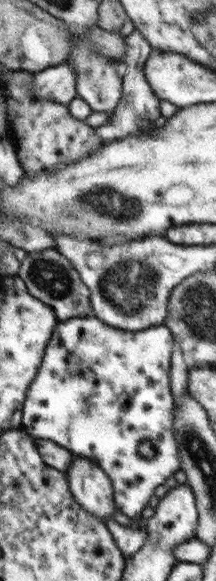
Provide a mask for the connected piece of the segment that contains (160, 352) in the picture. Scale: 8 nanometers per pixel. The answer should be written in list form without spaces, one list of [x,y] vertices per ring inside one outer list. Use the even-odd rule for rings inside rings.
[[[94,316],[73,318],[65,322],[59,322],[48,341],[41,367],[28,387],[22,409],[21,428],[27,431],[29,435],[35,439],[39,438],[55,442],[57,445],[67,448],[75,455],[93,460],[109,476],[109,479],[112,481],[116,509],[131,520],[143,519],[141,512],[148,506],[149,499],[151,499],[155,489],[159,485],[163,485],[166,478],[171,477],[176,471],[180,470],[180,448],[178,447],[173,427],[175,399],[170,388],[170,367],[174,342],[171,330],[165,324],[148,327],[141,331],[123,331],[116,327],[105,325],[105,323]],[[143,441],[151,442],[156,453],[155,458],[145,458],[139,452],[139,445]]]

